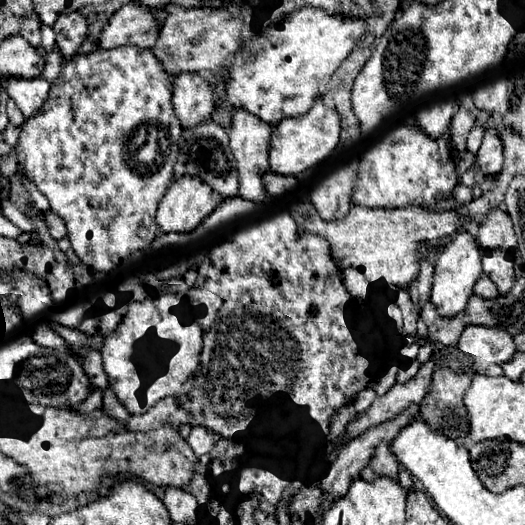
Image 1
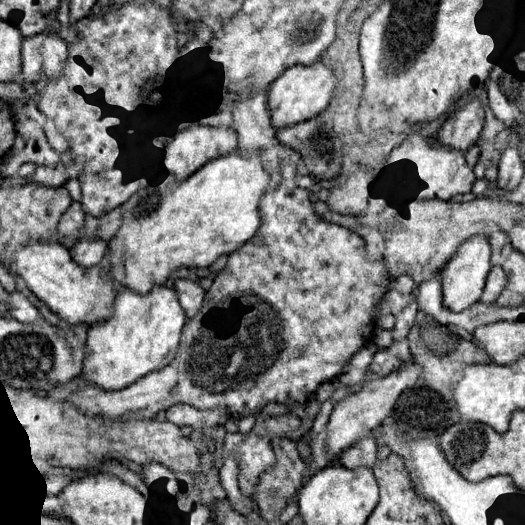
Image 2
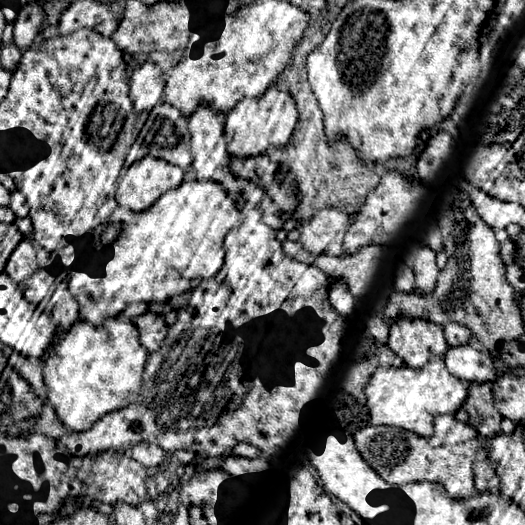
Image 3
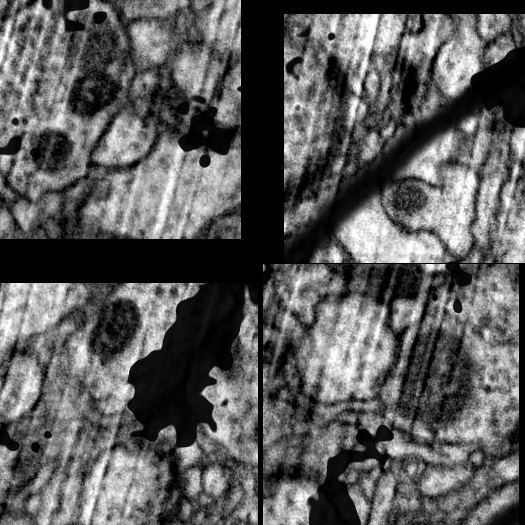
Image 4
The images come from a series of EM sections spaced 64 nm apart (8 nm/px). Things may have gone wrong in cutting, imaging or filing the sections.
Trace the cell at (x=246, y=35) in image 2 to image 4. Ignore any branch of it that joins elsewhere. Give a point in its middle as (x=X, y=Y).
(x=36, y=295)

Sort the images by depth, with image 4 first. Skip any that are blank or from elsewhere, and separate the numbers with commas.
4, 1, 3, 2

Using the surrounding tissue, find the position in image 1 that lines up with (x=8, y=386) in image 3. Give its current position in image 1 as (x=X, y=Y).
(x=67, y=370)

